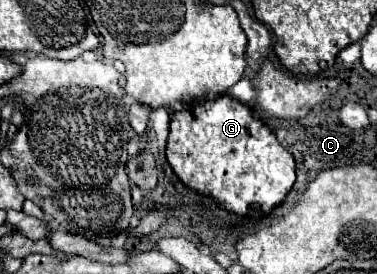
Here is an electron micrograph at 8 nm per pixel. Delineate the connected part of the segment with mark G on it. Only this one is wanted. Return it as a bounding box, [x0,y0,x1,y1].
[166,94,296,216]

